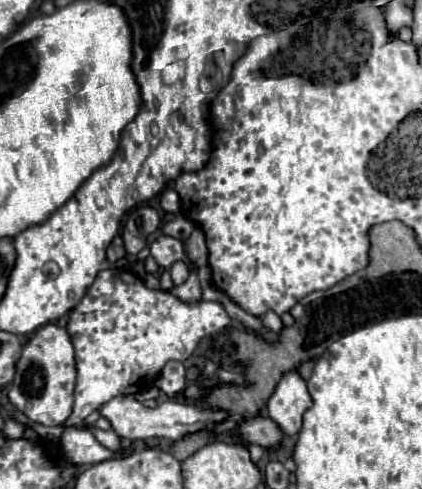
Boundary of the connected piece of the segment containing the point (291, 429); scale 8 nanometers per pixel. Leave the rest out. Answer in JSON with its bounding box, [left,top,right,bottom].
[268,371,312,437]

